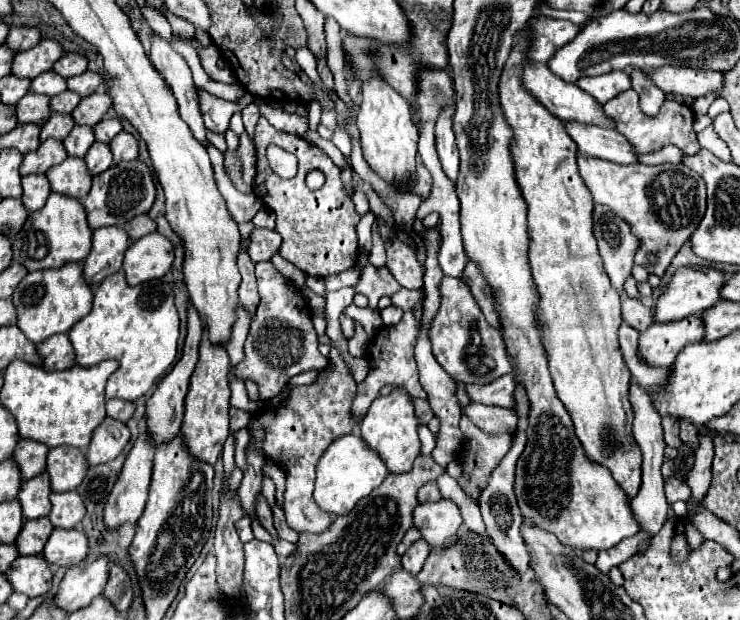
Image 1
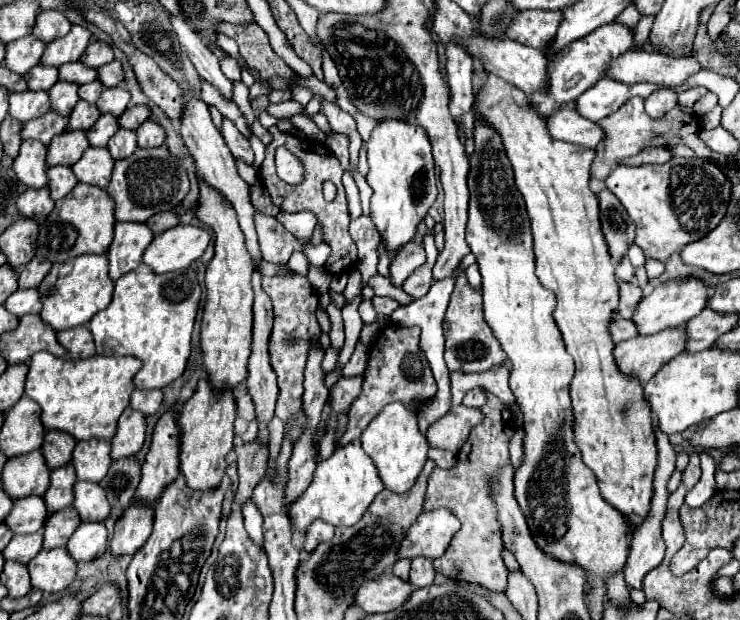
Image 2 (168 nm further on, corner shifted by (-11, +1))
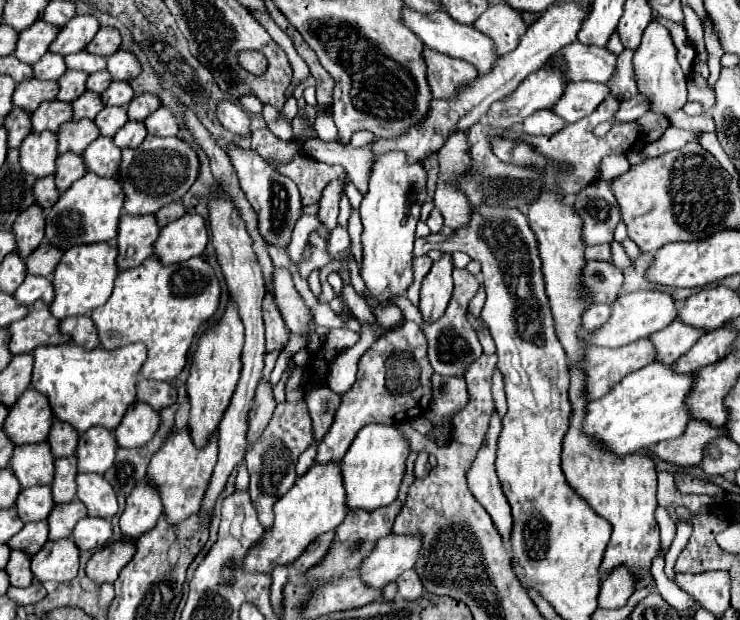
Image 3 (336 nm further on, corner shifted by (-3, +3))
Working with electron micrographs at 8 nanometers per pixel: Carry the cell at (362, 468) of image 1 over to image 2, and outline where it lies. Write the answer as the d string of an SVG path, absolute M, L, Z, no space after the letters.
M356 439L344 447L338 447L330 459L318 461L310 487L290 505L288 513L292 517L294 529L300 533L306 533L306 527L314 519L324 519L324 521L332 523L334 527L350 527L364 515L370 501L382 489L384 489L384 483L378 475L378 467L364 453L360 441Z

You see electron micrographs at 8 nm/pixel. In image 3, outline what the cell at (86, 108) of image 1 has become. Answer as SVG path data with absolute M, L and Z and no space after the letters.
M112 81L108 91L102 93L104 105L128 105L134 97L134 91L128 81Z

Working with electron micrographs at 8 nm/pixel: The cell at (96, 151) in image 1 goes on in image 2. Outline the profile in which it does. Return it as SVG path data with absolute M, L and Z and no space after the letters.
M118 129L114 133L114 137L108 141L106 147L108 147L112 159L116 159L116 161L118 159L126 159L136 149L136 133L134 131L126 131L126 129Z

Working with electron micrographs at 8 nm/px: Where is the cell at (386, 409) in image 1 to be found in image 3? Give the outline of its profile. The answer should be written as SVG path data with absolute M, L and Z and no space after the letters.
M366 425L356 439L352 441L348 453L342 459L342 481L346 487L346 507L348 511L362 509L374 511L378 507L390 505L396 495L398 487L404 477L404 463L408 457L408 441L396 429L396 425Z

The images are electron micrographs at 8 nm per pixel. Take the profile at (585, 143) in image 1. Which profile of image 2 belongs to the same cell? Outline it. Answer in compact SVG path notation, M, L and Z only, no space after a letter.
M562 107L558 113L548 117L548 131L554 139L590 149L596 149L606 139L606 133L598 123L578 115L578 111L572 107Z

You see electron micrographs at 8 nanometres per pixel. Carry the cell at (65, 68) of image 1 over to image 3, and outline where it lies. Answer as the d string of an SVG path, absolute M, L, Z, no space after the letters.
M100 27L100 31L96 33L96 37L92 39L92 43L88 43L88 53L96 53L96 55L112 55L120 49L122 37L120 31L114 27Z

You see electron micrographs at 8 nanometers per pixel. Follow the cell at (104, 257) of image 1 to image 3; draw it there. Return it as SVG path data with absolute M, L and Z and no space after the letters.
M122 215L118 227L118 265L120 269L138 267L152 255L160 227L154 215Z

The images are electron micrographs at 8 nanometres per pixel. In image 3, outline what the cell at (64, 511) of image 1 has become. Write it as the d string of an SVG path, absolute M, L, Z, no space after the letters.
M78 473L78 499L88 507L90 517L112 519L118 511L118 501L112 485L98 473Z

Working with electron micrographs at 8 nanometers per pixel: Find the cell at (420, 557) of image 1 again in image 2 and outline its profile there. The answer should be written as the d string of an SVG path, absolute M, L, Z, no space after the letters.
M416 557L412 559L412 569L410 569L410 581L416 589L420 587L428 587L434 583L434 565L430 557Z

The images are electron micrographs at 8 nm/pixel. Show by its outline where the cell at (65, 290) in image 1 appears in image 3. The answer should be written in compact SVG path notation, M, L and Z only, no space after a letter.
M88 243L80 247L70 247L64 253L64 259L60 261L52 277L56 289L56 299L50 305L52 315L62 321L72 315L90 313L104 301L108 301L114 287L114 279L118 275L116 257L118 257L118 247L114 243Z

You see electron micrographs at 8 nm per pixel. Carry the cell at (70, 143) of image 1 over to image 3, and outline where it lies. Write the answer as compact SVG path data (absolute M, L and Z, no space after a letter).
M104 107L100 111L100 115L96 115L96 125L100 127L100 135L108 135L112 137L120 127L126 125L128 115L126 115L126 107Z

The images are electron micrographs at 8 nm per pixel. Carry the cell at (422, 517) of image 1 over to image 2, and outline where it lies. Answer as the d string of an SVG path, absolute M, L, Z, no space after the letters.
M432 509L432 511L422 511L420 517L416 519L416 525L408 529L408 537L400 543L400 559L414 559L418 555L436 559L440 557L454 533L460 529L458 517L450 509Z

